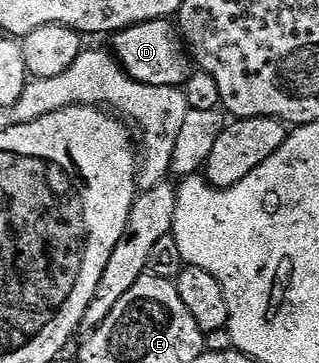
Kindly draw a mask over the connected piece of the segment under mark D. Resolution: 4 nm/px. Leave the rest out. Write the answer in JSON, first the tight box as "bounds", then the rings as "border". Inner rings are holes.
{"bounds":[112,19,191,89],"border":[[[162,19],[159,21],[144,21],[139,25],[133,25],[130,29],[122,29],[120,33],[112,38],[112,52],[115,54],[121,66],[131,79],[135,79],[144,85],[151,87],[175,89],[184,86],[185,80],[191,72],[191,58],[188,49],[185,48],[184,40],[179,32],[178,26],[172,20]]]}

